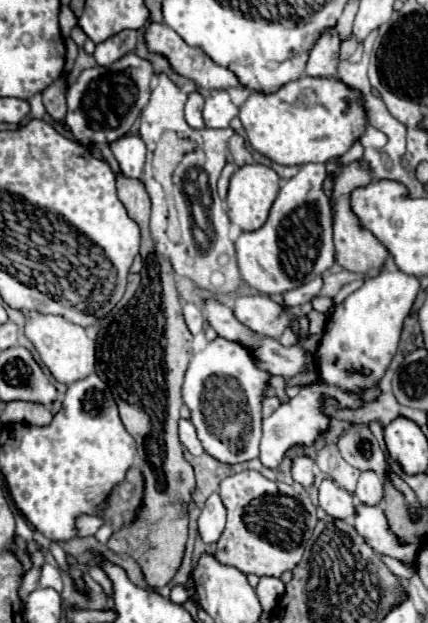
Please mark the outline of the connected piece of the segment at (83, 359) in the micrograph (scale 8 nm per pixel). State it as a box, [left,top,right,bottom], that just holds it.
[25,315,95,385]

